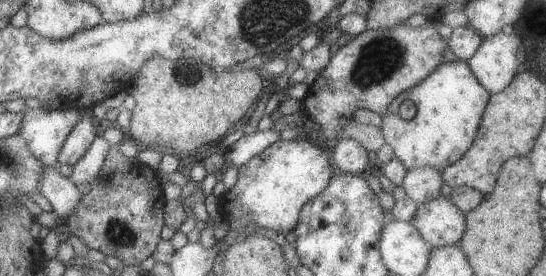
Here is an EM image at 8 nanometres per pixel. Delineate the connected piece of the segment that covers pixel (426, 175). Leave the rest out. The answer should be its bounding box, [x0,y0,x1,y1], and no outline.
[401,167,443,205]

